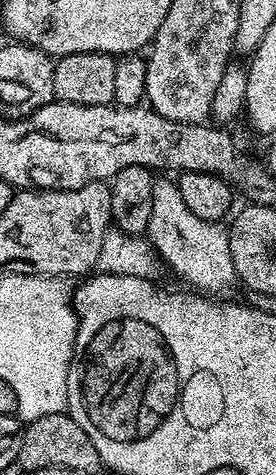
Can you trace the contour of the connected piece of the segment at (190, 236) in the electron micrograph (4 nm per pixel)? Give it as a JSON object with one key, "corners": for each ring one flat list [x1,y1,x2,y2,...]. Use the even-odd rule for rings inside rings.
{"corners":[[167,175,155,177,153,183,153,211,149,215,149,227,145,237,151,242,152,249,159,254,162,264,167,265,179,277,188,281,188,286,199,291,219,289,223,281,235,277,233,259,229,255,227,229,216,222,197,219,193,211,181,199,181,191,174,180],[221,228,221,229,219,229]]}

